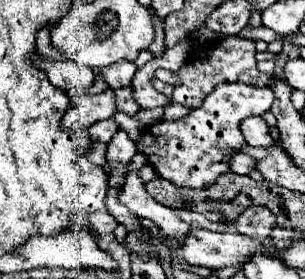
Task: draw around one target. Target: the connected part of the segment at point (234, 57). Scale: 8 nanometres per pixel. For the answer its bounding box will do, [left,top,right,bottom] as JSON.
[172,36,272,108]

